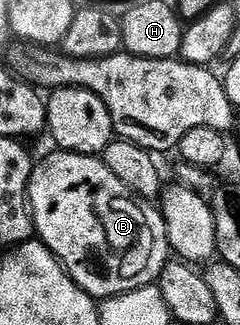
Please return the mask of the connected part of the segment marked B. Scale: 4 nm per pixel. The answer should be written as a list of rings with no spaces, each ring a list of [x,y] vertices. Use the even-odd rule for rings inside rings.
[[[54,151],[54,156],[49,156],[45,161],[38,163],[33,169],[33,176],[29,180],[29,195],[27,197],[28,207],[31,209],[33,226],[40,243],[44,244],[54,256],[61,262],[62,268],[68,272],[70,278],[84,290],[88,296],[94,298],[108,298],[111,296],[121,296],[125,292],[134,292],[140,288],[145,288],[148,284],[157,284],[161,279],[161,272],[166,264],[171,260],[171,249],[169,239],[167,238],[167,226],[165,220],[161,217],[160,211],[150,201],[135,195],[107,166],[96,156],[80,156],[74,152]]]

